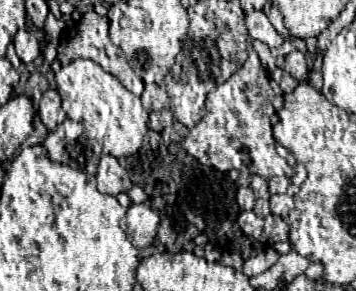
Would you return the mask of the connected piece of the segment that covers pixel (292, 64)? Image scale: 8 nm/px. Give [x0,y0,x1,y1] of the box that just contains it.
[284,50,308,82]

